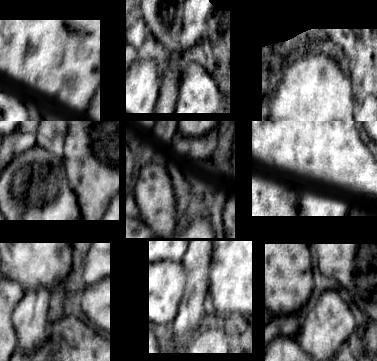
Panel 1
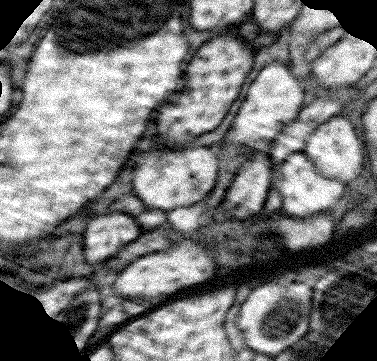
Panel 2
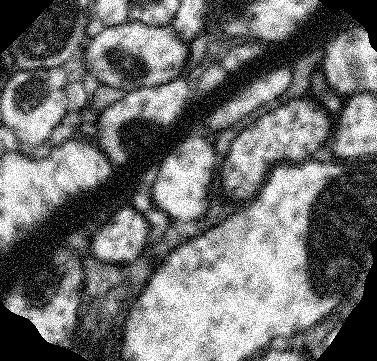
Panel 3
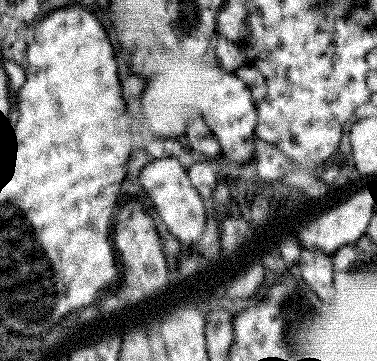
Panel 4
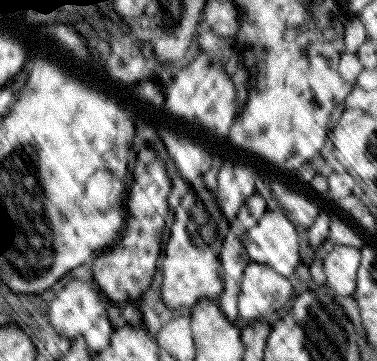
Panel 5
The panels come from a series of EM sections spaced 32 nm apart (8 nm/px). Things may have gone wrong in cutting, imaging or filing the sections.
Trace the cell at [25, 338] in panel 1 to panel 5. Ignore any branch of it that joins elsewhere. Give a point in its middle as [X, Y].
[339, 268]

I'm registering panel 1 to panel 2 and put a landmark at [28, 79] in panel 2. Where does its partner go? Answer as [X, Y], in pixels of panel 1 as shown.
[367, 154]

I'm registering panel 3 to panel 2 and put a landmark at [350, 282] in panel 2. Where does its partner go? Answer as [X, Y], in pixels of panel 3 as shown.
[68, 28]

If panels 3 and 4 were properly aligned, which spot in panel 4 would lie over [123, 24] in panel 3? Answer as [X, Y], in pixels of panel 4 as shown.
[363, 229]

